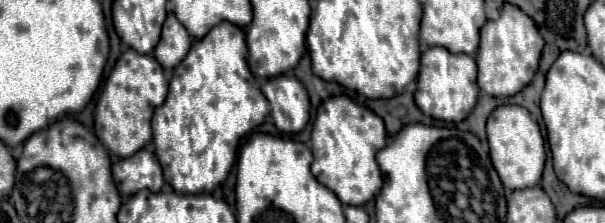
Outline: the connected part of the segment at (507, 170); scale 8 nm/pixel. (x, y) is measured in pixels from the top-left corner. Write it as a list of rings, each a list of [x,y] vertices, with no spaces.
[[[511,104],[495,108],[495,112],[487,120],[487,138],[491,162],[499,172],[499,178],[505,188],[519,190],[539,184],[545,166],[545,140],[541,136],[539,124],[523,106]]]

